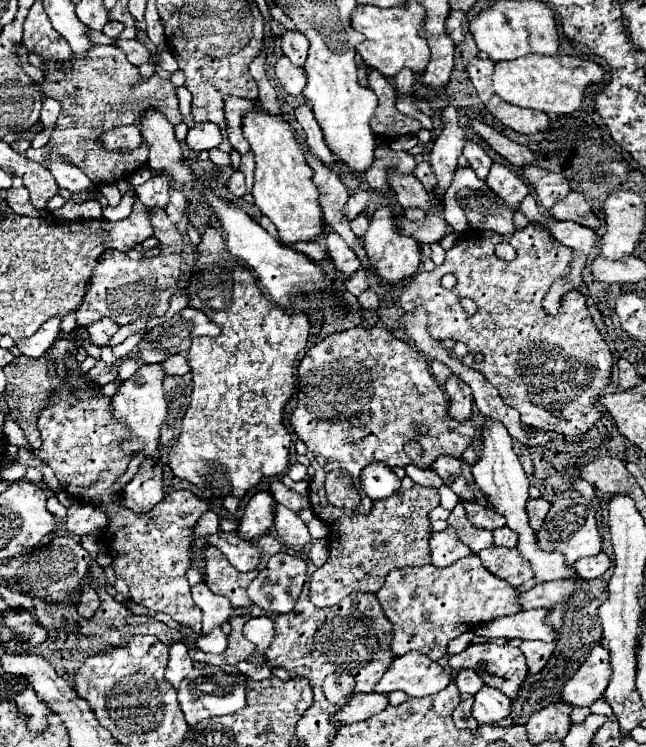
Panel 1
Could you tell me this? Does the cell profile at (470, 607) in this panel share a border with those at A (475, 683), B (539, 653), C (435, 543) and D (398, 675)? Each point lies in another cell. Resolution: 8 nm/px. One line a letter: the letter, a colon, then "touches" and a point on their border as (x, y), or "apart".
A: apart
B: apart
C: touches (452, 563)
D: touches (420, 652)

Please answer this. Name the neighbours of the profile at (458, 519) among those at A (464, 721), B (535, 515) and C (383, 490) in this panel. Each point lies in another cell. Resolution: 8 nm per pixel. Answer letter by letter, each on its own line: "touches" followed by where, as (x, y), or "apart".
A: apart
B: apart
C: apart

